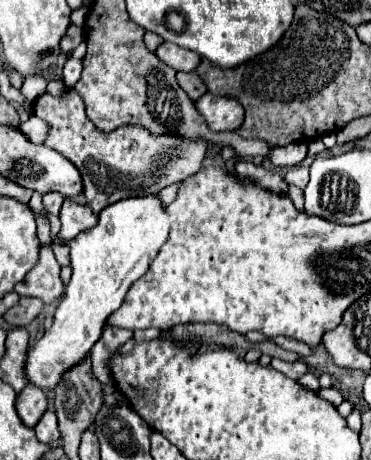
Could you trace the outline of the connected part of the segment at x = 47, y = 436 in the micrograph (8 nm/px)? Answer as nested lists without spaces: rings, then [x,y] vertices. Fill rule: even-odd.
[[[50,410],[40,418],[40,422],[36,424],[34,430],[36,430],[36,436],[38,436],[38,440],[40,440],[42,444],[50,444],[52,440],[60,438],[58,422],[56,422],[56,414],[50,412]]]

